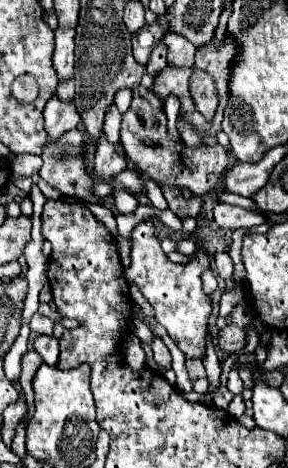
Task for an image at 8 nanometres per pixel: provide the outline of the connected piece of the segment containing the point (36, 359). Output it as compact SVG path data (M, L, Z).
M28 350L26 354L24 354L24 358L22 358L22 376L20 376L20 386L22 386L22 390L24 390L24 398L26 398L26 402L30 400L34 400L34 394L32 394L32 378L34 378L34 374L36 374L36 370L40 368L40 364L42 364L44 360L38 356L38 352L34 352L34 350Z

